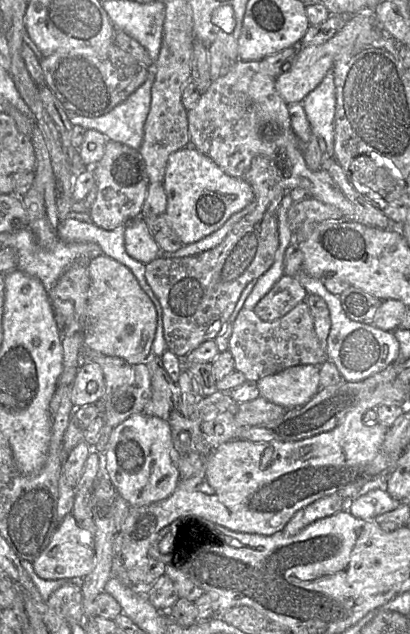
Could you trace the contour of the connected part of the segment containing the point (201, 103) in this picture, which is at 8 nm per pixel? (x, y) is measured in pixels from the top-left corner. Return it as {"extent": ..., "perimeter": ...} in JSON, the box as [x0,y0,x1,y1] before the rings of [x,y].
{"extent":[187,61,357,219],"perimeter":[[[235,61],[224,76],[211,82],[195,106],[187,111],[190,145],[209,157],[226,174],[237,178],[245,178],[255,156],[264,156],[275,166],[280,184],[287,192],[296,187],[306,188],[313,197],[338,208],[345,219],[357,219],[354,206],[330,174],[324,169],[313,171],[307,166],[300,140],[291,126],[289,105],[275,89],[276,78],[265,74],[260,64],[261,61]]]}

